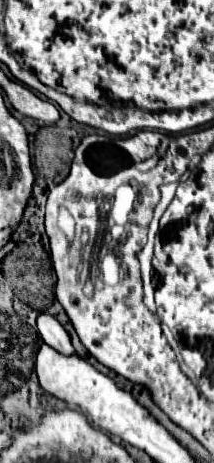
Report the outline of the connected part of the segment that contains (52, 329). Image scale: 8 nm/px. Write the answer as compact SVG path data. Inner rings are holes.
M40 312L40 316L38 316L38 332L40 332L42 340L48 342L48 346L56 348L60 354L74 354L68 332L64 330L64 326L52 314Z

